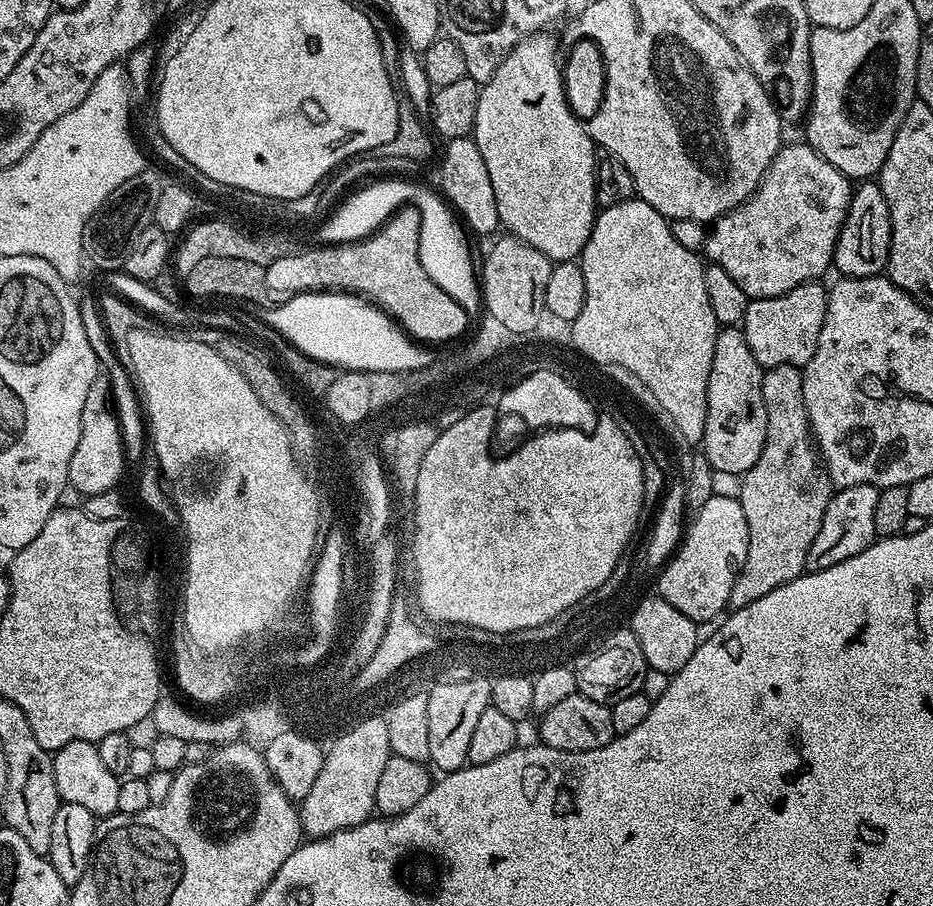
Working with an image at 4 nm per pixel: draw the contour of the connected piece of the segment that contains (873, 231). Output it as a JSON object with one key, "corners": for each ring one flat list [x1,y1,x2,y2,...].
{"corners":[[857,183,852,189,852,201,844,225,840,227,838,234,838,242,834,250,835,271,840,271,841,277,866,278,881,275,888,267,891,237,890,210,886,206,886,198,882,194,879,183]]}

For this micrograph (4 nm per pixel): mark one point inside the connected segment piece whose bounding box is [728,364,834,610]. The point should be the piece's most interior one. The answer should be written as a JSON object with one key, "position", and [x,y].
{"position":[785,493]}

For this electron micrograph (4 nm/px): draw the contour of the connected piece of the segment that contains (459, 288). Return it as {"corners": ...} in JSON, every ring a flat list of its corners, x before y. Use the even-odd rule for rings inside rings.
{"corners":[[380,180,377,184,370,183,357,187,351,193,353,196,333,211,332,224,328,224,324,232,320,232,320,236,324,236,324,246,331,246,337,242,351,244,362,240,377,231,397,210,405,206,414,207,420,211,422,270,426,270,432,281,442,286,442,290,446,290,446,294,450,294,450,298,454,298,454,302,458,302,462,310,469,314,481,311,482,284,478,279,478,268,477,265,476,268,472,265,472,252,468,249,467,238,464,237,466,228,455,211,435,191,432,193,428,188,419,188,408,180]]}

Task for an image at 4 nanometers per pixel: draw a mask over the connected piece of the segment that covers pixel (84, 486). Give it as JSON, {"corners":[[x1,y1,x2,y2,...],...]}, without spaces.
{"corners":[[107,375,97,376,94,386,86,393,86,406,82,406,82,430,78,446,74,446,74,458,70,458,68,482,71,491,80,492,81,497,113,491,117,487,120,475,124,472,126,459,120,423,110,399]]}

